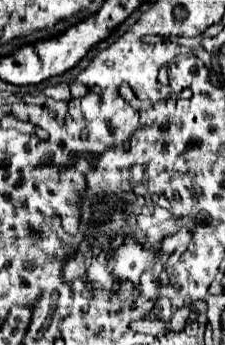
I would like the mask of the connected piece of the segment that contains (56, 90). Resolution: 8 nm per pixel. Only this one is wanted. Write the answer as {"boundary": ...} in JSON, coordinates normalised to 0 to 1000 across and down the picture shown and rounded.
{"boundary":[[[271,241],[262,246],[213,249],[191,264],[191,272],[240,290],[302,287],[302,267],[311,255],[293,241]]]}

